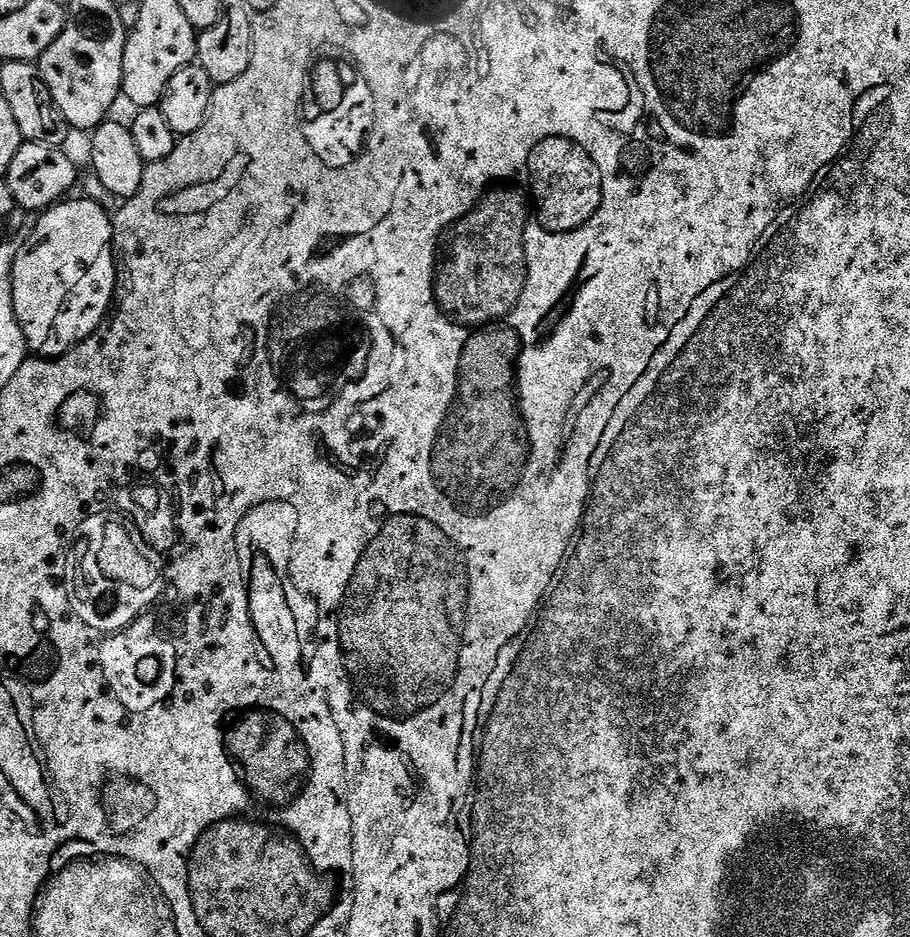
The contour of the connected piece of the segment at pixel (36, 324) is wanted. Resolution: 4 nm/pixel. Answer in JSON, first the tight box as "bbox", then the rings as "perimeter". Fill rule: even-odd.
{"bbox":[13,199,114,358],"perimeter":[[[72,199],[54,205],[37,219],[41,220],[33,226],[32,233],[27,233],[22,250],[13,263],[14,314],[25,334],[29,353],[40,358],[63,356],[92,335],[105,323],[114,296],[109,277],[107,280],[104,276],[92,276],[96,262],[112,243],[112,216],[96,200]]]}

